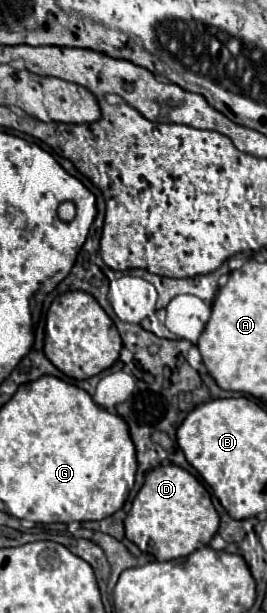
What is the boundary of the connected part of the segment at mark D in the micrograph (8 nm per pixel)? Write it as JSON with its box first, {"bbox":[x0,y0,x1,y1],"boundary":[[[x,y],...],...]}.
{"bbox":[125,465,219,561],"boundary":[[[161,465],[147,473],[131,511],[125,517],[127,539],[157,561],[173,561],[209,545],[219,529],[219,515],[209,491],[189,471],[177,465]]]}

